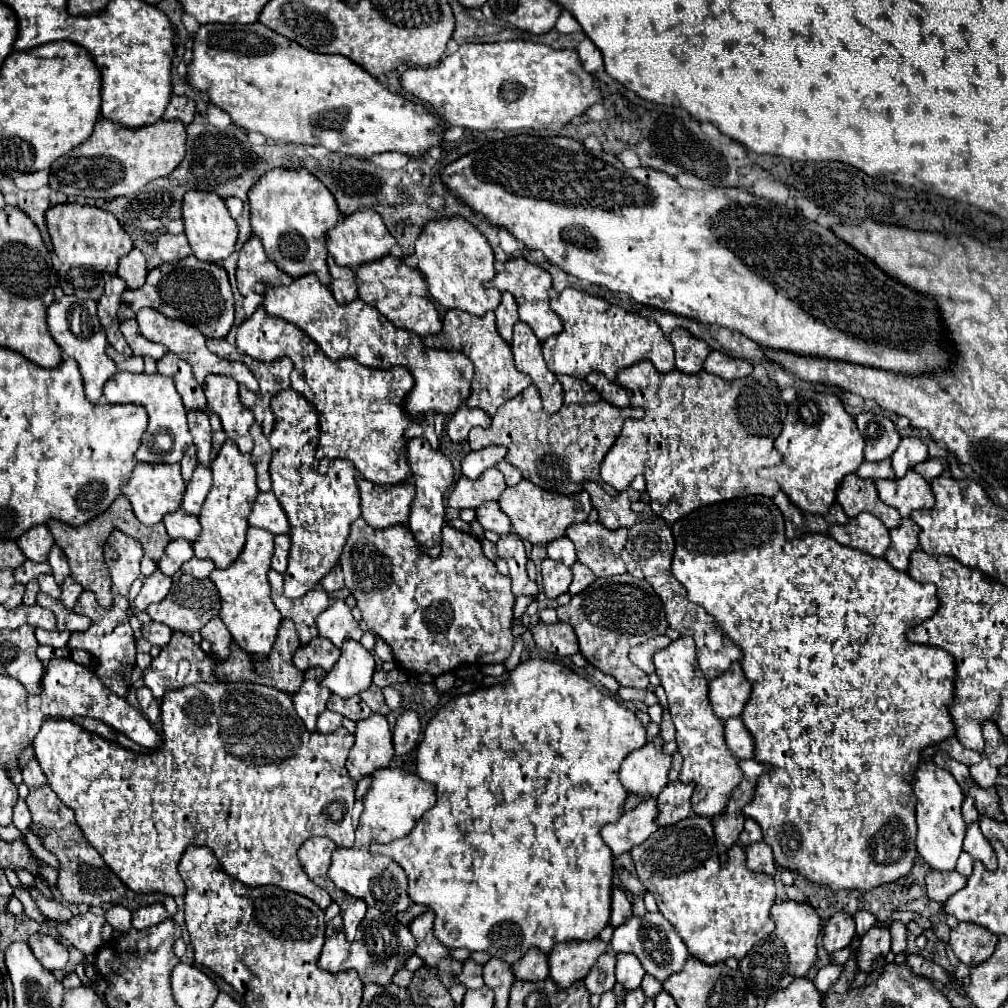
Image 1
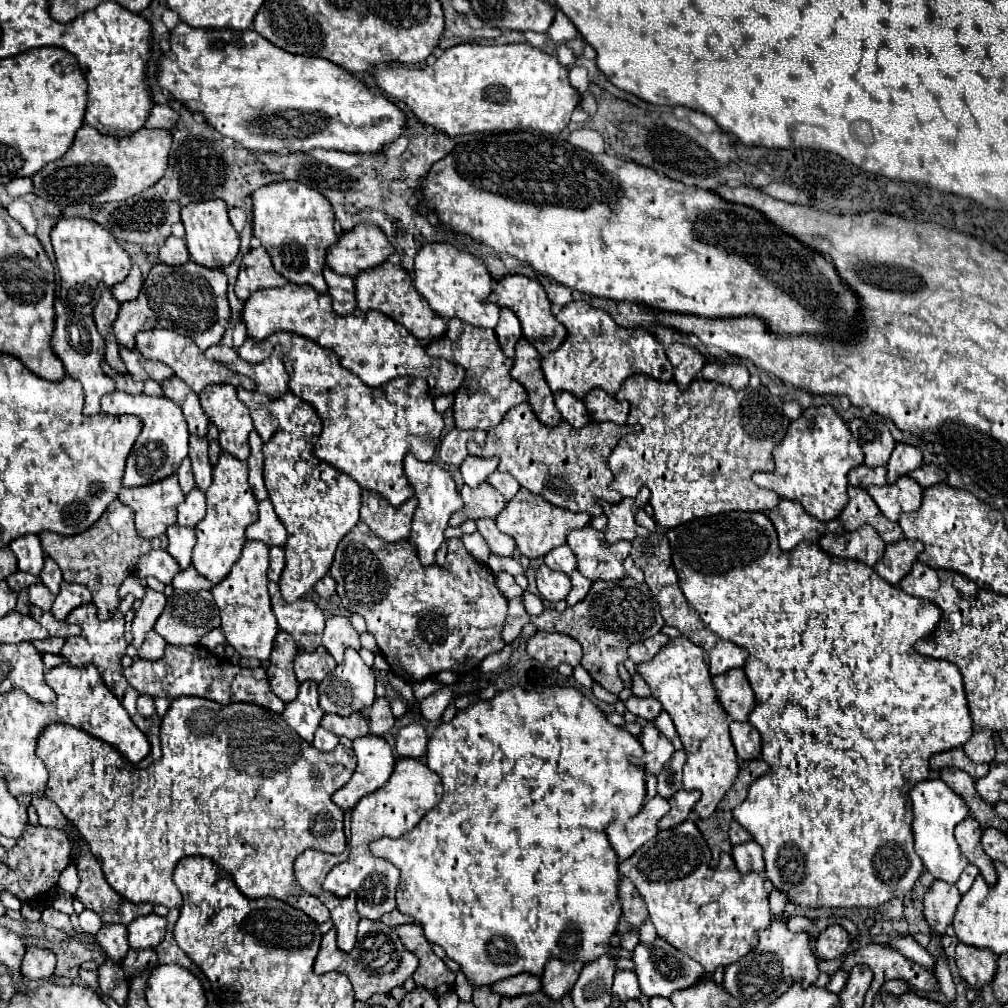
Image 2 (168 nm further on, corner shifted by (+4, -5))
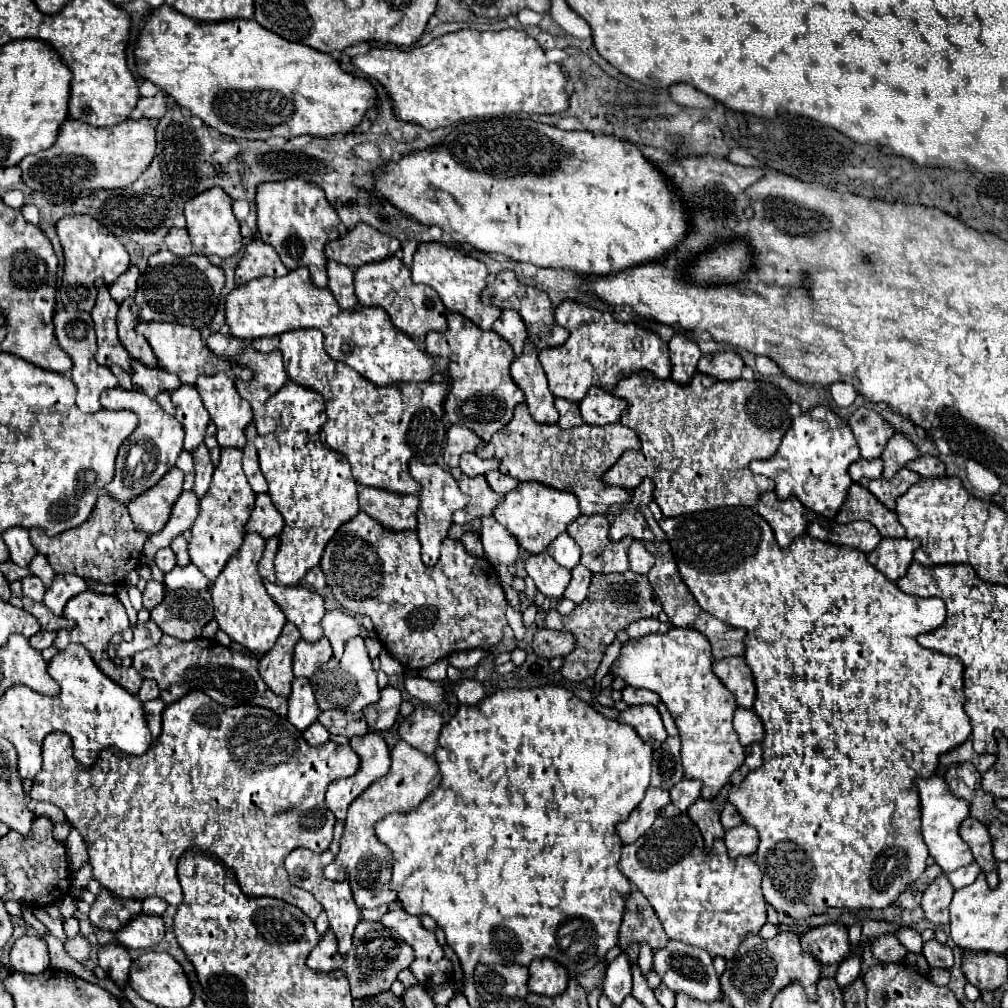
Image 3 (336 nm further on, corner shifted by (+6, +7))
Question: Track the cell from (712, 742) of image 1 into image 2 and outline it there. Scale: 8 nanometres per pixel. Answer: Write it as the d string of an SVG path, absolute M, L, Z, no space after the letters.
M680 636L660 648L652 660L638 664L638 672L648 682L652 696L660 700L664 710L670 714L684 744L684 752L688 756L682 780L684 788L700 790L700 800L694 804L692 812L700 820L710 818L738 774L738 756L728 734L728 716L718 704L712 678L708 674L708 656L702 648Z

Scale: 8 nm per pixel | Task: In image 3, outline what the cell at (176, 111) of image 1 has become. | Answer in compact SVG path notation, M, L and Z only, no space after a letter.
M158 92L154 98L140 98L136 108L132 110L132 120L140 120L140 118L162 118L166 114L166 104L164 104L164 94Z

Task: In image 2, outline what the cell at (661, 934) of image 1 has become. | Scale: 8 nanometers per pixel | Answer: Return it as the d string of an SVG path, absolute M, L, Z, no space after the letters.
M656 938L652 944L640 942L632 952L632 962L636 966L636 976L640 980L640 990L652 998L652 996L664 996L668 998L672 992L688 988L690 984L696 984L704 976L704 968L692 960L690 956L682 954L680 950L674 950L666 940Z

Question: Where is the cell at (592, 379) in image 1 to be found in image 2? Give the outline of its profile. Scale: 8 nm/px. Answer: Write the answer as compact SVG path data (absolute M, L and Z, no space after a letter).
M594 388L584 396L584 404L586 404L590 418L594 422L610 420L610 422L616 422L616 424L626 424L628 410L630 410L630 404L626 400L620 402L614 396L606 394L604 390Z

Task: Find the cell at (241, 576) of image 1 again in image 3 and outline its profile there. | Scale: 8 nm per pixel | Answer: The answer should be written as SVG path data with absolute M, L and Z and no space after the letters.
M246 534L240 550L228 560L228 564L212 584L210 594L214 602L214 618L220 630L224 630L240 646L264 654L276 644L282 626L286 624L286 616L278 608L278 604L268 596L262 578L258 574L258 562L262 558L262 552L264 552L264 538L256 534Z

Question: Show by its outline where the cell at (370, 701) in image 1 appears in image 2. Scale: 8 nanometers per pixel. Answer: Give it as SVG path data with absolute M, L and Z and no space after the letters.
M376 698L372 706L362 708L362 716L366 716L370 724L370 732L382 736L394 726L394 716L390 712L390 704L386 698Z

